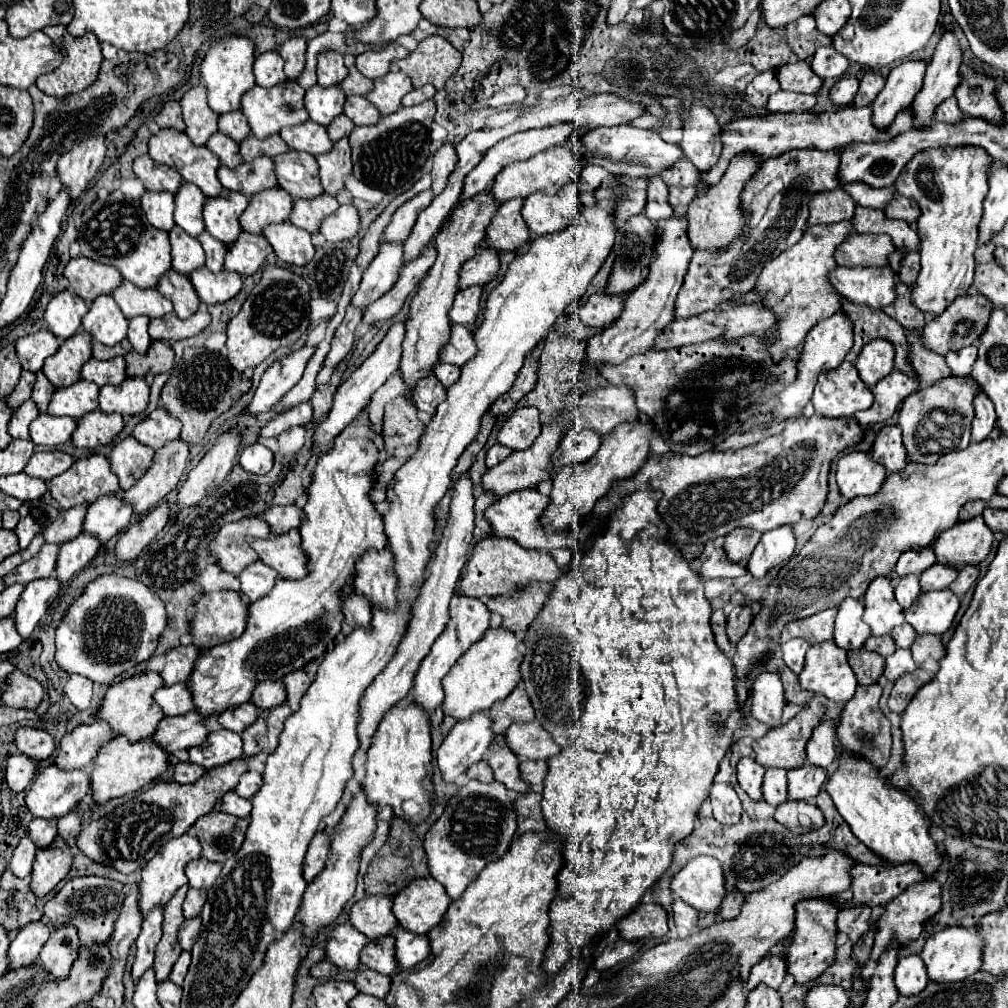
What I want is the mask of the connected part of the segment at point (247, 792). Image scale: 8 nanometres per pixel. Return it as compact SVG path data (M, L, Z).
M247 771L247 773L241 775L241 781L239 781L239 785L235 787L235 793L239 793L239 795L245 797L245 799L251 799L251 797L257 793L257 789L261 787L261 783L263 783L261 773L257 773L257 771Z

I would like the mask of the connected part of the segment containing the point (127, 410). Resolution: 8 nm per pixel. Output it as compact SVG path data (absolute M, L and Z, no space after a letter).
M127 377L121 385L101 387L99 409L103 413L119 413L123 417L141 415L149 405L149 387L143 377Z

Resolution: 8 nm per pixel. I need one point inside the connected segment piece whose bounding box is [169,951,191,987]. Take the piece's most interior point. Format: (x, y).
(180, 968)

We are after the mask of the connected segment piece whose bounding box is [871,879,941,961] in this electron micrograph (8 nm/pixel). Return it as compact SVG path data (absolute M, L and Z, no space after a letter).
M925 879L921 883L911 885L907 891L903 891L899 897L895 897L891 903L884 906L882 915L875 921L877 932L871 959L877 961L879 955L885 951L885 947L893 941L901 941L901 945L917 939L923 931L923 923L931 919L941 909L941 883L935 879Z

